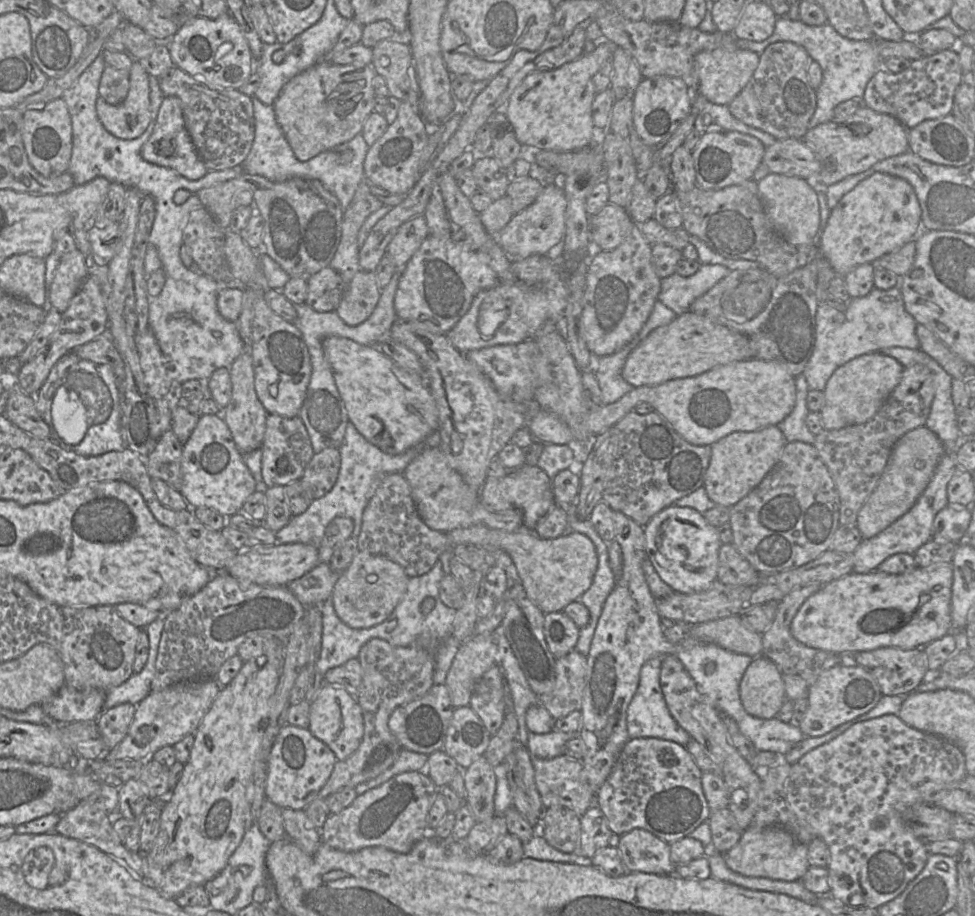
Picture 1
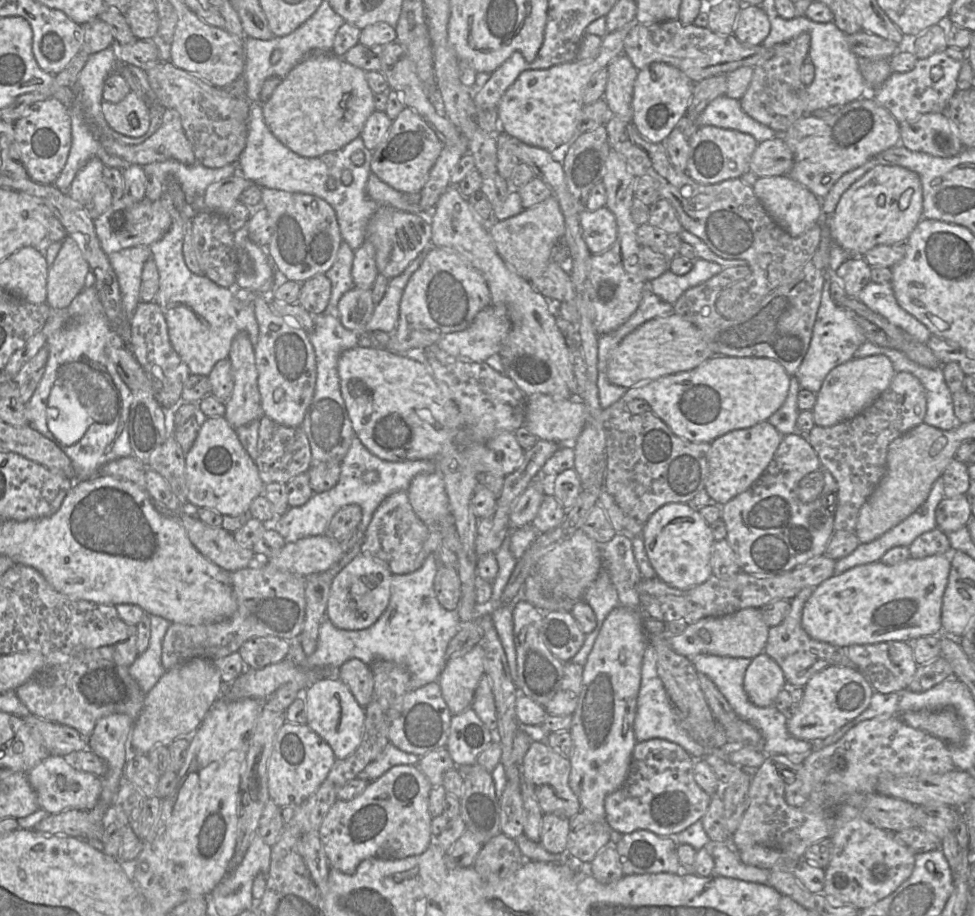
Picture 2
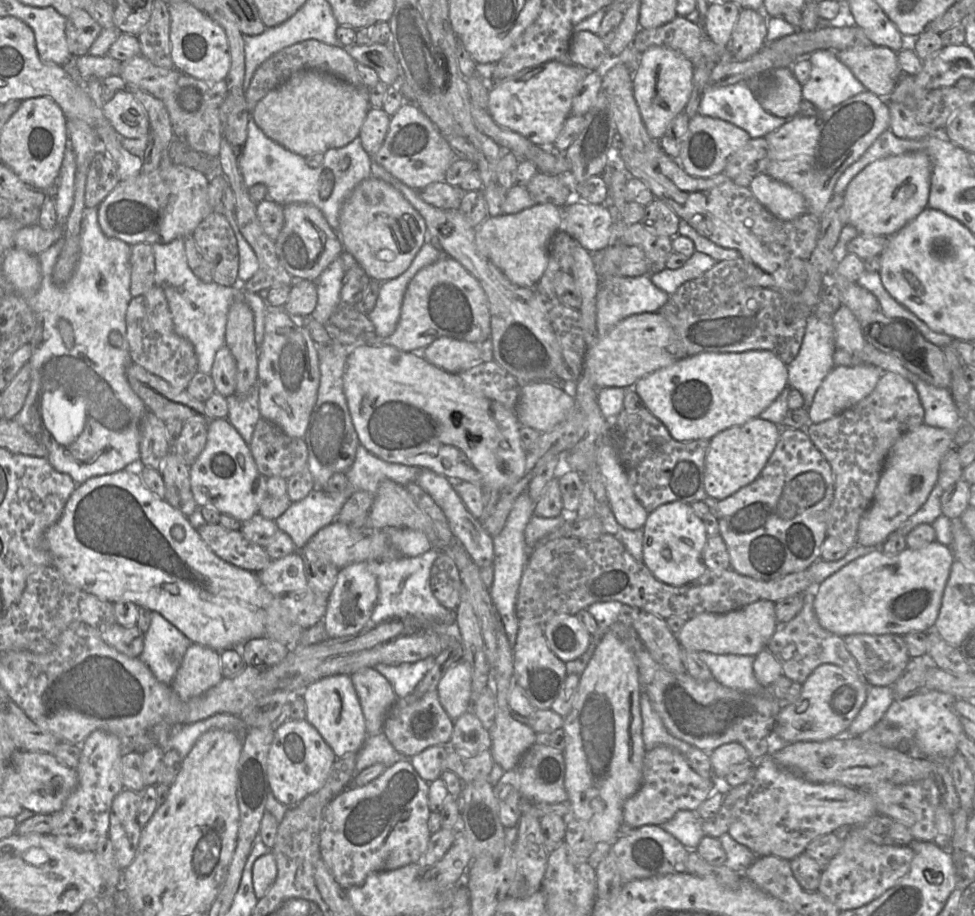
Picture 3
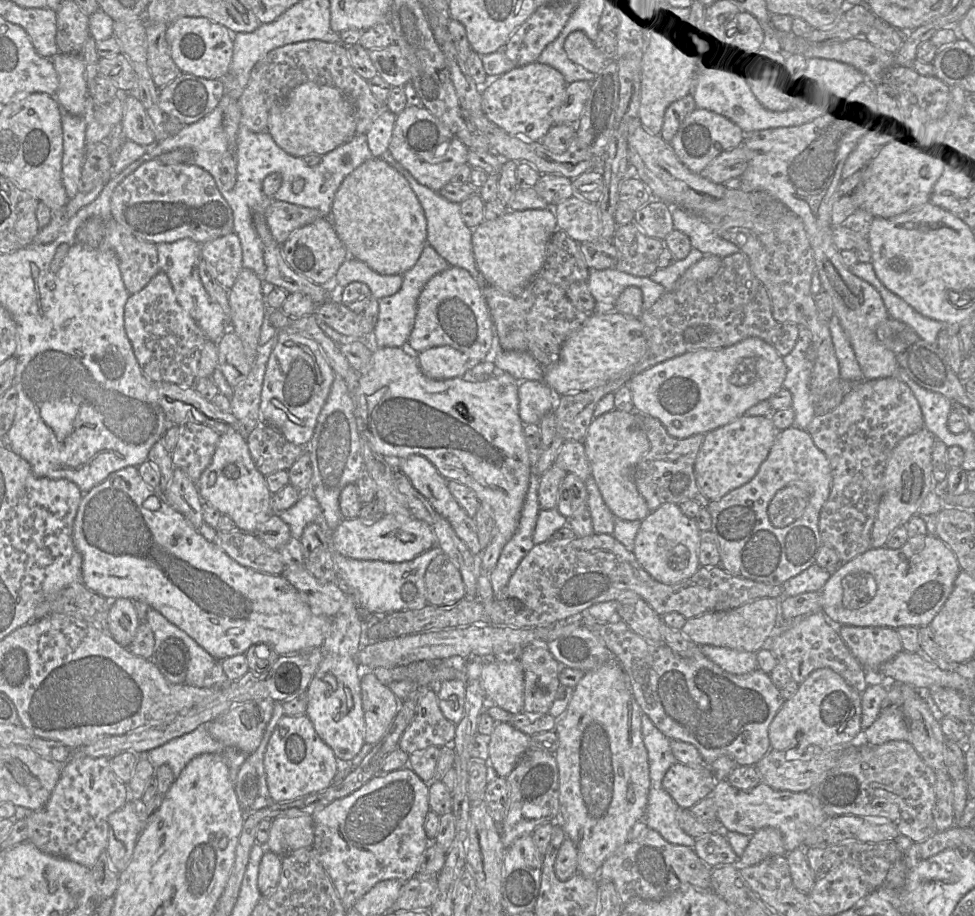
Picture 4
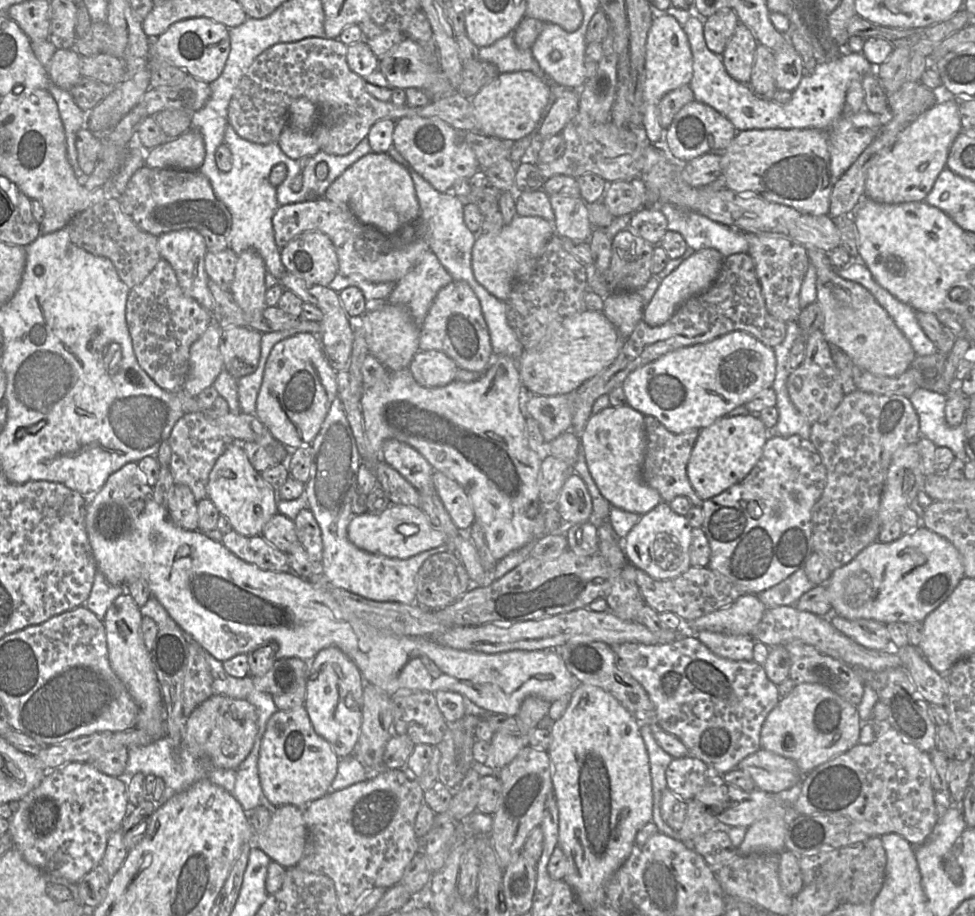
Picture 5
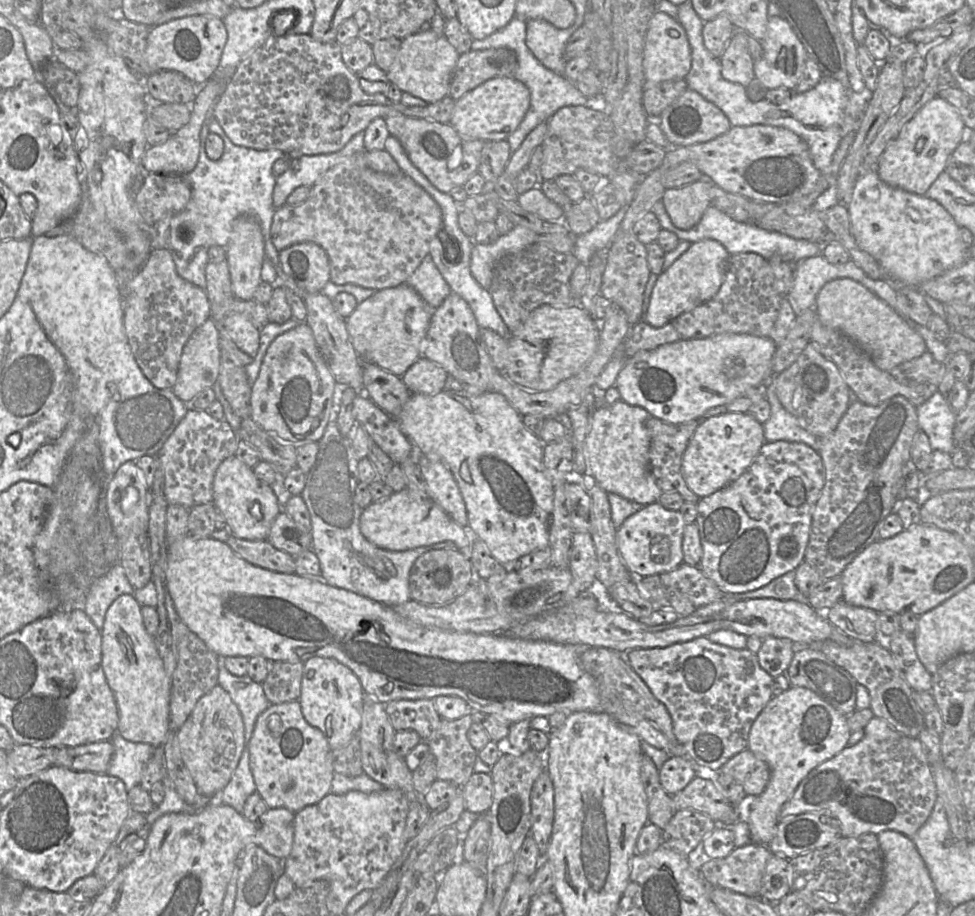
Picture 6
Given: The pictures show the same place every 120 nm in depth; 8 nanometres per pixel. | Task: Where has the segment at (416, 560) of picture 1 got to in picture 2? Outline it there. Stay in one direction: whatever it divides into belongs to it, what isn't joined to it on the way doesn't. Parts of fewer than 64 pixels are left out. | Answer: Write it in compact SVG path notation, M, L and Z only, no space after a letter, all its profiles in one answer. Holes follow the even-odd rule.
M398 491L389 495L374 512L367 530L363 533L360 554L380 561L393 575L412 573L423 565L428 556L424 543L430 531L431 528L415 514L407 491Z

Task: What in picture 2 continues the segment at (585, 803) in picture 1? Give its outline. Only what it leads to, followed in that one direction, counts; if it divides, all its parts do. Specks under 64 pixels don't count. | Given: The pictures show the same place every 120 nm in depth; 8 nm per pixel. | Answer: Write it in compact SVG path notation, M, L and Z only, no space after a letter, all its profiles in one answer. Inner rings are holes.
M533 742L521 762L522 779L533 786L543 813L555 813L569 819L582 810L577 796L569 785L570 772L569 758L555 752L545 742Z

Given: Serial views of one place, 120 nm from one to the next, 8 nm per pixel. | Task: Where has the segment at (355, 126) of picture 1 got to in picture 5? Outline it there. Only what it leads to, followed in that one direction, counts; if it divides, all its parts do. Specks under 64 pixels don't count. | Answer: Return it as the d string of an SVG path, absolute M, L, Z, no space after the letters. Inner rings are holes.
M307 98L295 99L289 106L288 123L277 144L293 160L311 157L321 151L315 138L315 125L320 123L318 108Z

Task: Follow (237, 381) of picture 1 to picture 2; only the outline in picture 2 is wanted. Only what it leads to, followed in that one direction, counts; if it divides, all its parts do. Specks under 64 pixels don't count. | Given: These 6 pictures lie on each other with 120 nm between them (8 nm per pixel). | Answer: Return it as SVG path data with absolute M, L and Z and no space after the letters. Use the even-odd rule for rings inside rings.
M247 332L237 333L232 341L229 357L234 388L225 403L225 419L234 429L264 415L258 389L258 371L254 346Z

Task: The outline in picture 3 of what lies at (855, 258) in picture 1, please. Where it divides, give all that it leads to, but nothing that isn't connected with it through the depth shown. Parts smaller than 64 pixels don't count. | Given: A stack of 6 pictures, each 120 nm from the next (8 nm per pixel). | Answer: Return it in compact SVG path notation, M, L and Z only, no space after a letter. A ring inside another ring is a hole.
M922 151L889 156L870 163L850 181L843 193L845 223L855 227L859 234L882 237L894 235L928 206L931 170L930 158Z

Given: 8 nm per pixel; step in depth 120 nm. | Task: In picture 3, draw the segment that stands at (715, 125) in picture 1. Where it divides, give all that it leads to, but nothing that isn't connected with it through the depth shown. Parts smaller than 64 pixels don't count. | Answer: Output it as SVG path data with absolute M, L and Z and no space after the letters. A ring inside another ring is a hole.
M747 82L723 87L708 85L701 97L697 113L734 124L745 130L751 138L764 137L788 121L786 118L780 118L765 111Z

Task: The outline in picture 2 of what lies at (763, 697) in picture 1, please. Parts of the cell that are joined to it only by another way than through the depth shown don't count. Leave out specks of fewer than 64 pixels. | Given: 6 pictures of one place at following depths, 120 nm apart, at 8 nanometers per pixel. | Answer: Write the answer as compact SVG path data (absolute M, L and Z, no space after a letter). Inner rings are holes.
M764 652L751 659L743 682L751 703L758 707L774 704L778 693L787 682L780 666Z

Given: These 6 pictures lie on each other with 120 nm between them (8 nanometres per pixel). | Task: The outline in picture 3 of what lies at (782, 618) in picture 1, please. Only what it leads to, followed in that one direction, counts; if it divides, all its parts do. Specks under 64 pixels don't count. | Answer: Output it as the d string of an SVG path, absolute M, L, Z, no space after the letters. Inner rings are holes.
M815 590L803 593L800 612L788 622L777 622L776 629L767 644L769 650L783 668L783 674L793 682L802 684L822 664L835 664L842 669L863 677L855 658L846 648L843 637L824 629L814 611Z

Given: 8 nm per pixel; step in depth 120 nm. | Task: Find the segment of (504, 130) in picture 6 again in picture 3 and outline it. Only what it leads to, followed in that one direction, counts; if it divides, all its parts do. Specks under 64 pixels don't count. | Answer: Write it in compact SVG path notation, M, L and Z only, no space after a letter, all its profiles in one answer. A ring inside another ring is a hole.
M557 60L524 68L490 87L487 110L499 126L520 134L537 146L551 147L571 114L578 86L590 71L593 70Z

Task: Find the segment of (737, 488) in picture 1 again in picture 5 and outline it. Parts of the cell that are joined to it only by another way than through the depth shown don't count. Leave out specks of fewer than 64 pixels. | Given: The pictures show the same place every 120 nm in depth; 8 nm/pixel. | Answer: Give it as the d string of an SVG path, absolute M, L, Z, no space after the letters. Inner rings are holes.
M757 414L722 417L700 429L688 464L687 475L697 495L704 501L741 481L761 458L770 430Z

